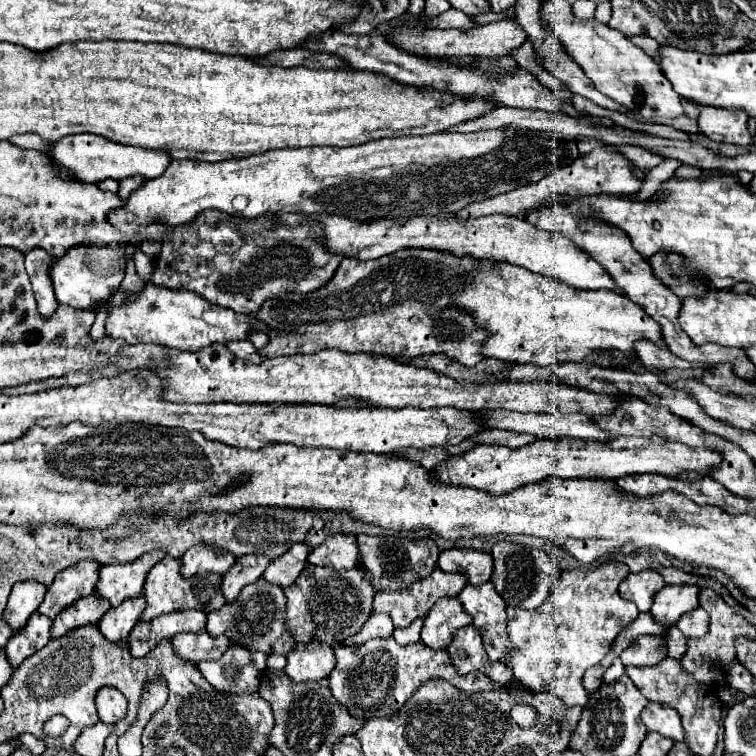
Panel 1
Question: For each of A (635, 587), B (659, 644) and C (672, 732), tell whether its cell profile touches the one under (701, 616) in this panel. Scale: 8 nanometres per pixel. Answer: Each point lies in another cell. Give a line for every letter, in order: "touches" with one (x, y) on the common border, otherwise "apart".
A: apart
B: apart
C: apart

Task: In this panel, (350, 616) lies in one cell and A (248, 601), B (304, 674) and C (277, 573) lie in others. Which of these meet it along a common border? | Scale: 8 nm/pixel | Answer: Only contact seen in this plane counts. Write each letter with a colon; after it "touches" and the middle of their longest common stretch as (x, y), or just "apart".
A: touches (285, 616)
B: touches (315, 640)
C: touches (296, 577)

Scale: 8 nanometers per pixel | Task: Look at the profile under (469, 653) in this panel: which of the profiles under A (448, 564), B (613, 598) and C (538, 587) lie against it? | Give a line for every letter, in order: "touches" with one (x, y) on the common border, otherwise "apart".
A: apart
B: touches (508, 667)
C: apart

